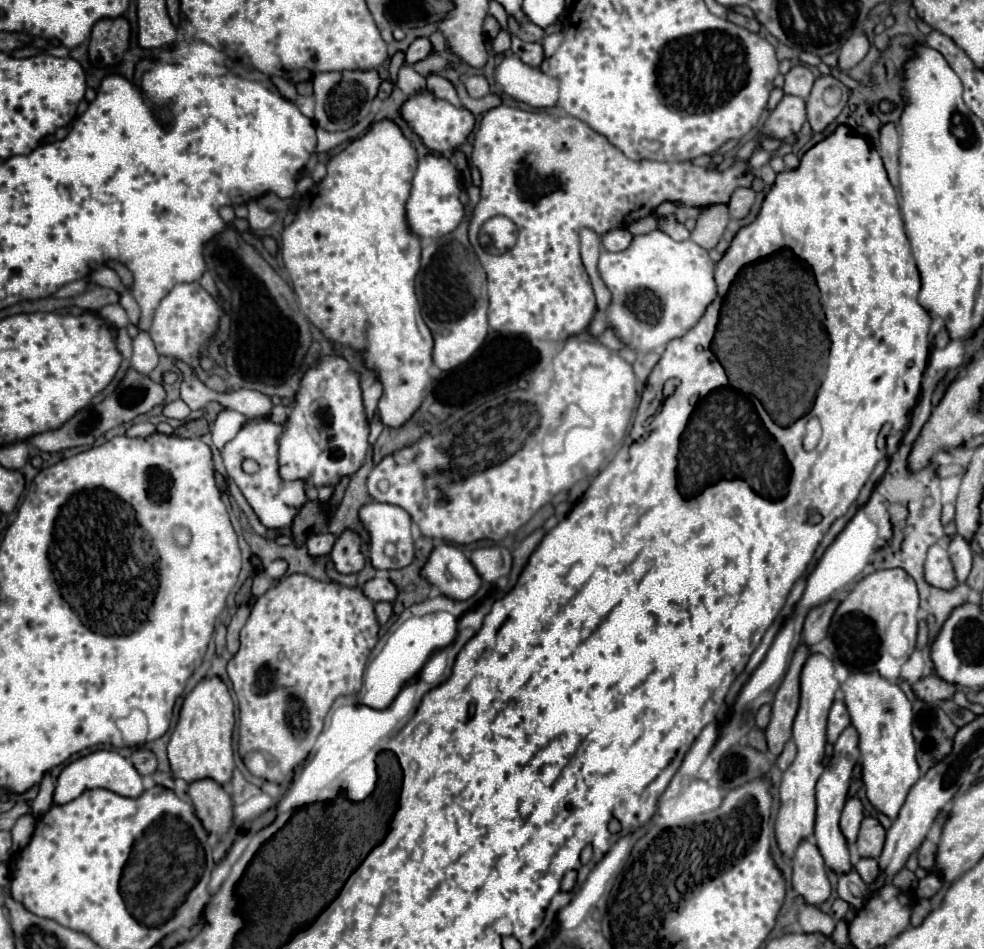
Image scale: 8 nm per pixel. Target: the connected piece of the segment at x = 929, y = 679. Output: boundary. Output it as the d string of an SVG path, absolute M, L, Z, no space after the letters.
M930 674L922 680L918 680L914 686L914 694L924 702L940 702L940 700L952 700L956 694L956 686L948 684L946 680L938 678L936 674Z

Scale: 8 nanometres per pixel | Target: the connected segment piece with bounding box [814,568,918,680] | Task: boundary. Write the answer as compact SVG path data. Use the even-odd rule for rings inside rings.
M900 568L878 570L862 578L846 596L846 600L842 600L832 618L828 636L820 644L816 644L814 650L828 656L832 662L842 664L850 674L858 674L862 664L862 672L876 670L886 680L894 680L900 676L900 666L904 664L906 658L894 658L886 652L884 632L896 614L906 614L912 620L916 610L918 610L918 590L914 580Z

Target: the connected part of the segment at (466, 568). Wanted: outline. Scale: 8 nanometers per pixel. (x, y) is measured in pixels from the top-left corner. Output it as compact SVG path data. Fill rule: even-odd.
M442 544L432 550L426 566L422 568L422 576L454 600L472 598L482 584L472 562L452 544Z

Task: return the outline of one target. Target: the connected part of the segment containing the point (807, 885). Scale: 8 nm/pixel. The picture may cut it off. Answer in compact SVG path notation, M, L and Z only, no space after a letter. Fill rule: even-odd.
M812 840L800 842L792 858L792 888L798 896L804 896L808 904L820 906L830 896L830 882L826 876L824 860Z

